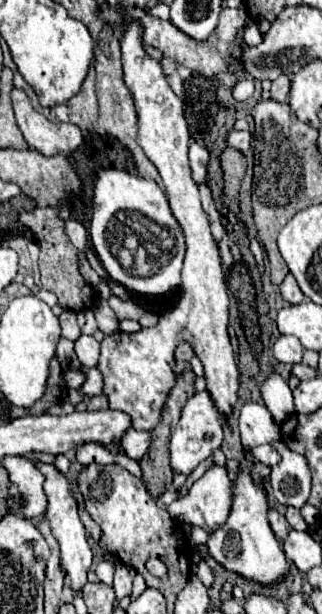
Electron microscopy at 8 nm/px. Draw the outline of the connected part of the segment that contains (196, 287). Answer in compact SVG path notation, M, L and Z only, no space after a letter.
M131 21L125 25L121 39L123 53L123 73L125 83L133 93L137 119L139 119L139 145L145 155L157 167L167 197L171 197L171 211L179 221L185 241L187 255L183 263L183 295L177 307L159 317L159 323L149 329L141 329L137 333L111 333L101 341L101 357L99 371L105 379L105 395L109 399L109 409L123 411L131 417L131 427L137 431L151 431L159 419L161 409L170 390L176 381L174 352L177 343L187 341L195 355L199 355L205 367L205 381L211 401L219 415L225 419L231 415L233 405L237 403L239 389L239 371L233 357L233 347L229 343L227 321L229 321L229 297L225 275L221 269L219 247L209 231L209 221L205 219L205 211L199 201L197 183L191 177L191 167L187 159L189 149L189 127L183 115L183 101L171 91L161 63L151 59L143 51L141 43L141 25Z

